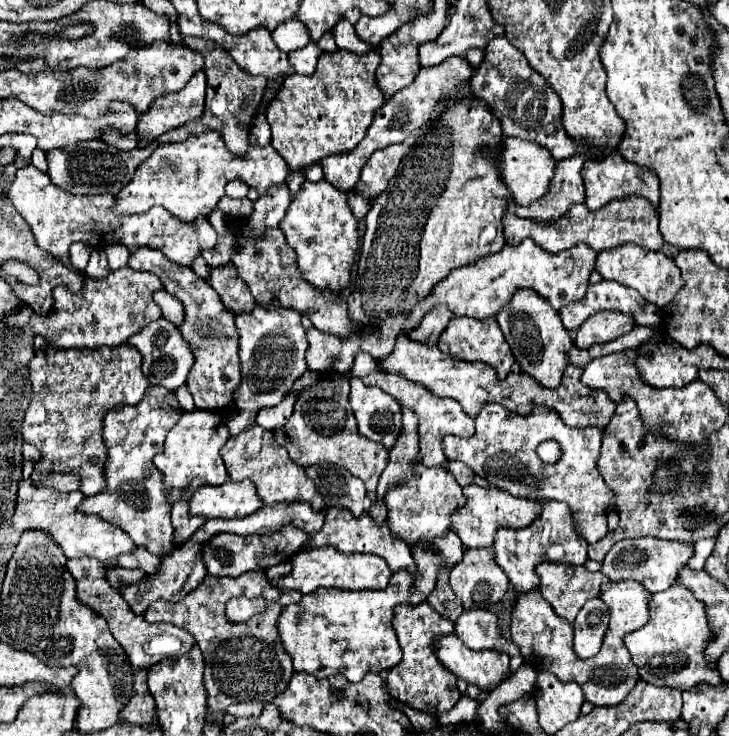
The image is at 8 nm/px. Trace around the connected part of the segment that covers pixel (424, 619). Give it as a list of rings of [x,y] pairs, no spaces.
[[[424,600],[420,604],[410,604],[410,602],[398,604],[394,608],[392,624],[402,648],[402,660],[390,670],[386,678],[390,696],[400,704],[406,704],[414,710],[420,710],[432,716],[440,716],[442,712],[454,708],[454,704],[460,700],[460,692],[456,688],[456,676],[438,660],[436,648],[434,648],[436,638],[454,634],[454,622],[438,614]]]

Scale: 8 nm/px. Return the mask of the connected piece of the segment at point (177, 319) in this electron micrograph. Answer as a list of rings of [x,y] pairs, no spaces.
[[[160,288],[158,292],[154,292],[154,302],[162,308],[162,316],[180,326],[182,324],[182,318],[184,318],[184,308],[180,304],[180,300],[176,296],[170,296],[170,292],[166,292],[164,288]]]

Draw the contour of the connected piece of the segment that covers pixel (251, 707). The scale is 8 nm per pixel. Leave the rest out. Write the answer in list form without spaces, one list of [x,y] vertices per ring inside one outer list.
[[[234,704],[226,712],[236,716],[236,718],[250,718],[250,716],[260,716],[264,706],[266,704]]]

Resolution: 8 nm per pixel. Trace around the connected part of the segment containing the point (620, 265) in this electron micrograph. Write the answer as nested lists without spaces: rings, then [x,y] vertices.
[[[624,244],[624,246],[618,246],[618,248],[598,252],[596,270],[606,280],[614,280],[622,286],[634,288],[648,302],[652,302],[660,308],[664,308],[682,286],[680,268],[672,262],[672,258],[664,256],[660,250],[654,252],[654,250],[648,250],[648,248],[642,248],[642,246],[634,246],[634,244]]]

